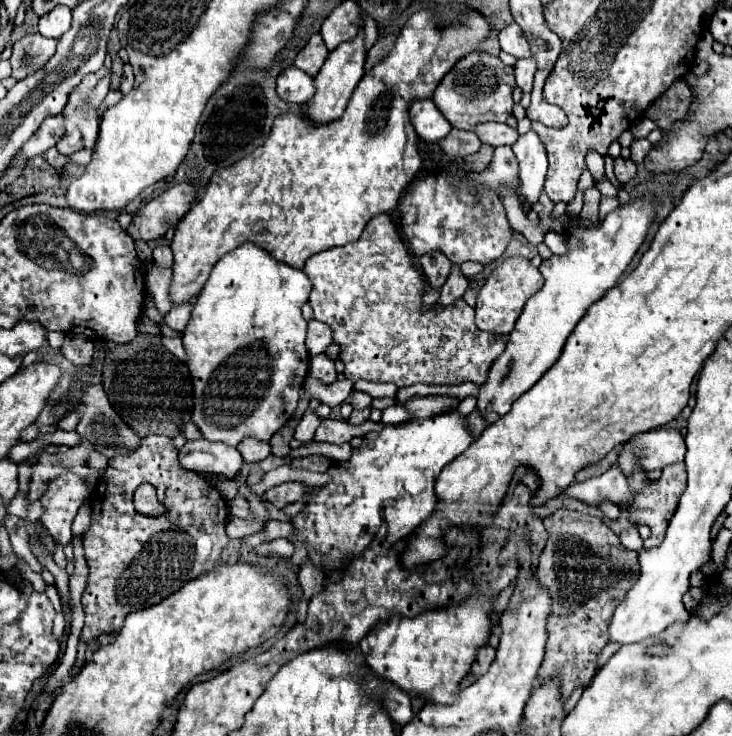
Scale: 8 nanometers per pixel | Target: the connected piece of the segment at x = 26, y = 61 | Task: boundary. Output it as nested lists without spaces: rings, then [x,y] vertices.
[[[29,34],[13,44],[13,56],[11,56],[11,76],[15,80],[23,80],[23,76],[29,76],[39,66],[47,64],[47,60],[55,54],[57,40],[45,38],[41,34]]]

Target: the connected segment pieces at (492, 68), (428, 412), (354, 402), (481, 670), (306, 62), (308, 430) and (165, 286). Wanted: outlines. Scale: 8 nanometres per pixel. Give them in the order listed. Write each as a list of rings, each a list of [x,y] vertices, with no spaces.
[[[471,52],[463,56],[463,60],[457,60],[451,72],[447,72],[439,82],[431,98],[453,128],[471,130],[481,122],[505,122],[513,110],[513,90],[515,76],[511,66],[505,66],[499,56],[491,56],[487,52]]]
[[[415,396],[411,398],[405,408],[415,416],[415,418],[433,418],[439,416],[441,412],[451,412],[459,406],[459,398],[451,396]]]
[[[353,392],[351,398],[349,398],[349,404],[351,404],[355,410],[369,408],[369,406],[371,406],[371,396],[365,394],[365,392]]]
[[[487,644],[487,646],[481,646],[479,650],[477,650],[477,660],[475,660],[475,666],[473,666],[473,674],[479,678],[479,676],[483,676],[485,672],[487,672],[487,668],[491,666],[491,662],[493,662],[493,658],[495,658],[495,650]]]
[[[313,34],[313,36],[309,38],[307,46],[297,54],[295,66],[297,66],[299,70],[303,70],[305,74],[315,76],[315,74],[321,70],[321,66],[323,66],[323,62],[325,62],[327,54],[329,54],[329,50],[325,48],[325,42],[323,42],[321,34]]]
[[[305,414],[303,418],[301,418],[301,422],[299,422],[299,426],[295,428],[295,438],[299,440],[299,442],[311,442],[313,440],[313,434],[315,434],[315,430],[317,430],[317,426],[319,426],[319,422],[321,422],[321,418],[319,416],[315,416],[315,414]]]
[[[151,268],[146,275],[146,286],[153,294],[155,306],[159,314],[165,318],[171,310],[171,300],[169,300],[169,284],[171,284],[171,270],[161,270],[161,268]]]

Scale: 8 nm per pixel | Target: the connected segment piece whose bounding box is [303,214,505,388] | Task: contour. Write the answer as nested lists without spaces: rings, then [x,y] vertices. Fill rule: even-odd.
[[[379,214],[371,218],[357,242],[311,256],[305,262],[303,272],[313,284],[309,304],[315,310],[315,320],[321,320],[331,326],[333,344],[341,348],[339,358],[345,364],[343,374],[351,382],[391,382],[399,388],[417,382],[437,386],[457,386],[463,382],[473,382],[481,386],[487,380],[493,360],[505,350],[505,342],[501,336],[483,332],[475,326],[475,310],[461,298],[451,308],[433,306],[429,312],[419,310],[425,280],[423,274],[415,270],[413,258],[401,242],[397,226],[389,214]]]

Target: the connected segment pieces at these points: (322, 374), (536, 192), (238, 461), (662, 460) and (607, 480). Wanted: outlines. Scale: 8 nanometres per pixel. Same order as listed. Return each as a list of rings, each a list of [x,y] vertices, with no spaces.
[[[319,354],[311,358],[311,366],[309,366],[309,376],[321,380],[323,384],[333,384],[337,378],[333,360],[327,354]]]
[[[533,130],[519,136],[519,140],[513,144],[513,152],[519,162],[519,196],[523,198],[523,210],[531,210],[543,192],[547,154]]]
[[[193,440],[179,450],[179,466],[183,470],[221,474],[233,480],[241,472],[243,458],[237,448],[231,448],[227,444],[209,442],[209,440]]]
[[[673,428],[663,430],[651,430],[643,434],[643,440],[631,440],[627,444],[625,454],[627,458],[637,456],[639,466],[645,472],[651,470],[663,470],[665,466],[683,460],[685,456],[685,440],[683,436]]]
[[[613,464],[605,474],[597,476],[597,478],[571,484],[563,494],[579,498],[581,502],[591,504],[591,506],[599,506],[599,502],[603,498],[611,500],[617,506],[627,504],[633,498],[629,484],[627,484],[627,478],[621,472],[619,464]]]

